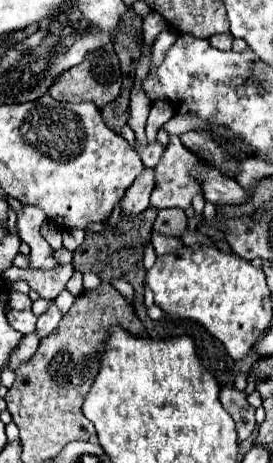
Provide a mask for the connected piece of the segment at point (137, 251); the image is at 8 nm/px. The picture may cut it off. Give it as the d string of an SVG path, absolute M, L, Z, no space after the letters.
M148 207L140 215L124 215L122 213L120 221L114 227L106 221L104 229L100 233L90 233L90 231L86 233L86 239L74 251L74 261L72 261L72 265L74 265L76 271L80 271L80 273L90 271L90 273L98 275L102 281L114 281L114 279L128 281L134 287L134 291L136 291L136 297L134 297L136 315L146 325L150 337L168 335L166 331L162 331L160 323L156 323L156 321L152 321L148 317L148 309L144 307L144 275L146 275L146 269L142 265L142 245L150 239L150 231L152 231L156 215L158 215L158 209L156 207Z

